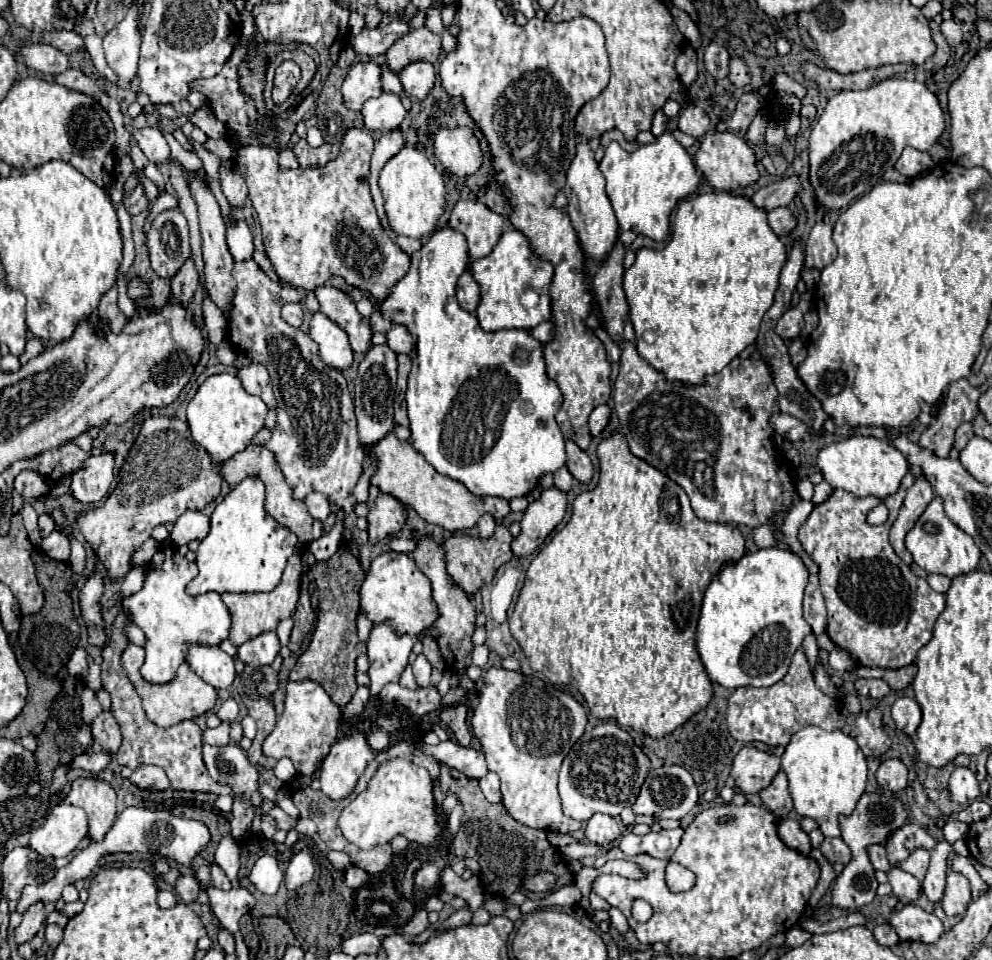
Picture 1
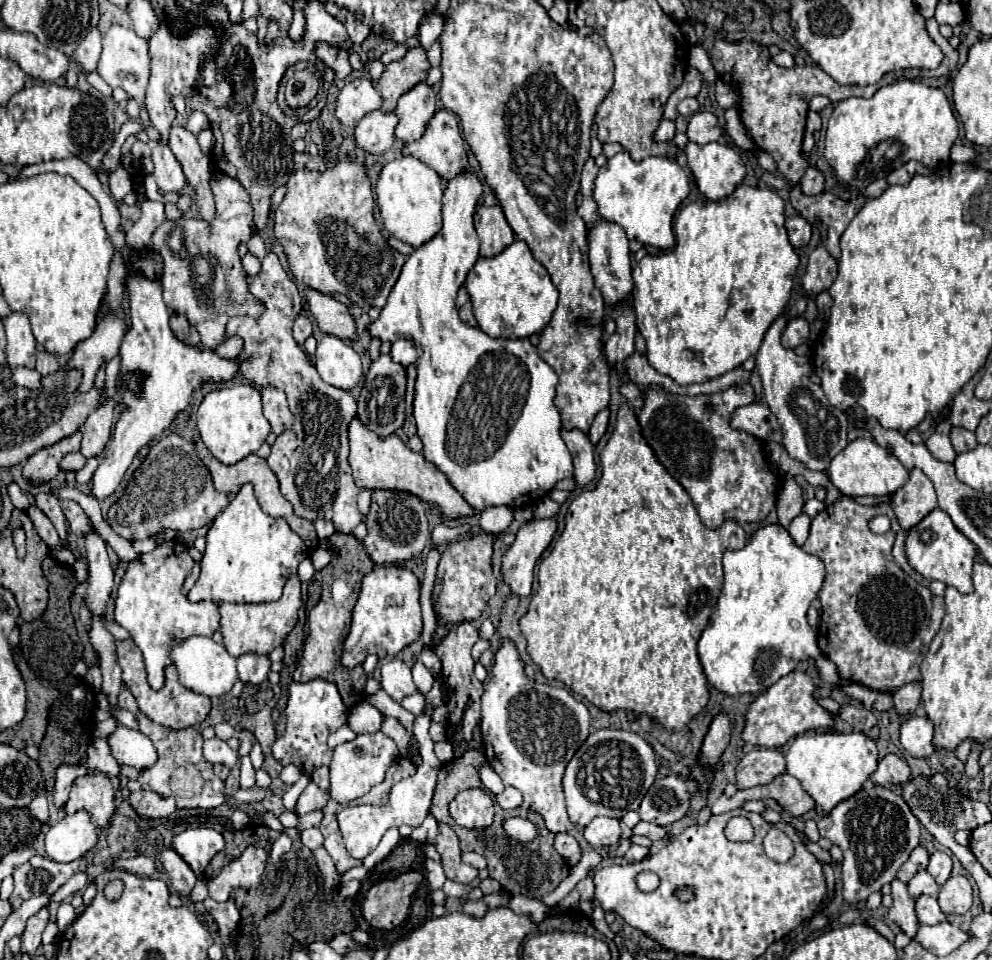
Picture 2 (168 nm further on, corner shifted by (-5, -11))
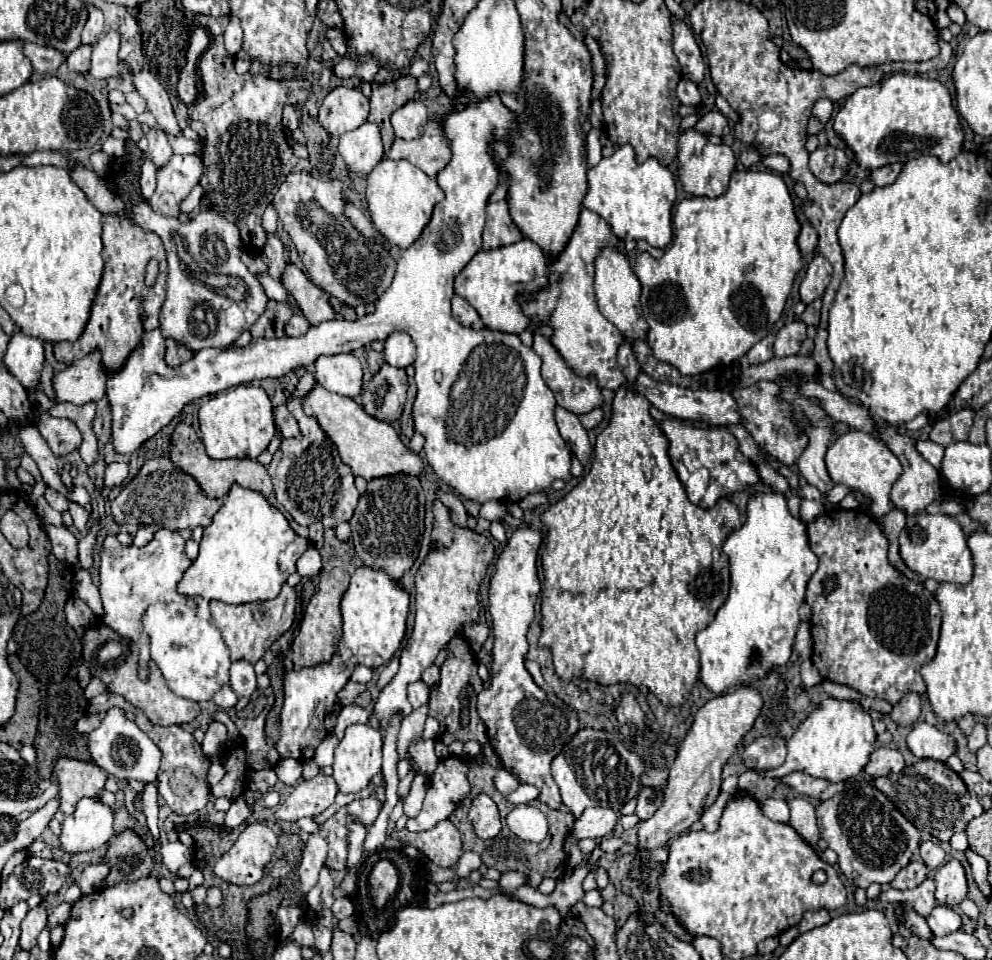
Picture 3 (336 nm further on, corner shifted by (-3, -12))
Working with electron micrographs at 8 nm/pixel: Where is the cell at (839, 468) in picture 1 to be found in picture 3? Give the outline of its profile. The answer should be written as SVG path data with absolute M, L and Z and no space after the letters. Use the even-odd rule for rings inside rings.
M848 431L846 435L838 437L828 449L826 467L834 483L842 483L854 491L860 491L866 497L866 501L860 505L862 511L874 517L884 517L892 509L888 493L896 479L902 475L902 465L898 457L886 447L886 443L878 437L872 437L862 431Z

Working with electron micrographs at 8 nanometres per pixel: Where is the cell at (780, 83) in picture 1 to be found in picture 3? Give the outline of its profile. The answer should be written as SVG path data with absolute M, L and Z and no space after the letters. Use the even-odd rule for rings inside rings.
M818 99L816 103L814 103L814 109L812 109L812 115L816 115L822 123L826 123L828 119L830 119L830 115L832 115L832 101L830 99Z

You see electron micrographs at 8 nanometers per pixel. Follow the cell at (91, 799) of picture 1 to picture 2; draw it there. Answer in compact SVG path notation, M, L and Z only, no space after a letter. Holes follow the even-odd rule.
M92 772L74 780L64 810L66 814L74 814L82 808L92 814L96 826L104 828L110 824L114 814L114 788L106 774Z

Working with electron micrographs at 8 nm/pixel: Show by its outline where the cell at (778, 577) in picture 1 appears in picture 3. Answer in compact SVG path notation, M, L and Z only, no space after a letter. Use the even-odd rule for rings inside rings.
M758 493L750 499L746 509L746 523L726 539L722 553L728 555L730 563L730 591L714 621L696 635L696 647L700 651L702 665L700 681L718 695L738 685L748 685L754 677L766 679L772 669L790 661L800 625L798 609L804 603L806 583L818 569L818 557L808 547L806 523L790 515L786 499L778 493Z

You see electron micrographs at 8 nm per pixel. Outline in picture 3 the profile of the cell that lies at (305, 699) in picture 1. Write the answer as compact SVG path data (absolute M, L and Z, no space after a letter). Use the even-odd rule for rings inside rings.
M360 567L352 575L350 587L342 599L344 633L334 657L330 659L330 663L308 667L302 671L288 671L284 677L280 741L276 743L276 751L282 759L296 759L300 763L306 763L316 755L322 739L334 731L334 723L340 711L336 693L344 689L356 665L374 669L390 661L406 635L408 613L410 593L398 581L390 579L386 571Z

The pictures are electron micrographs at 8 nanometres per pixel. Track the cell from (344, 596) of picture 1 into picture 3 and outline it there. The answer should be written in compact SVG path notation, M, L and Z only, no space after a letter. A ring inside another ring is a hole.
M334 529L324 531L324 539L316 545L316 549L322 555L322 571L312 577L312 583L316 585L316 593L310 599L304 619L300 623L298 635L292 641L290 651L284 655L284 667L288 671L300 671L304 667L316 667L322 663L328 663L340 643L342 637L342 611L340 601L346 593L346 587L350 585L352 573L362 565L360 557L354 551L354 545L350 541L340 541L334 533Z

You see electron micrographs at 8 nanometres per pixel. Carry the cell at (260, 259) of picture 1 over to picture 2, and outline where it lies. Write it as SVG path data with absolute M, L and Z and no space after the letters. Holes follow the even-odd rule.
M258 234L252 235L250 240L247 242L247 247L249 252L258 257L259 260L265 257L267 254L265 243Z

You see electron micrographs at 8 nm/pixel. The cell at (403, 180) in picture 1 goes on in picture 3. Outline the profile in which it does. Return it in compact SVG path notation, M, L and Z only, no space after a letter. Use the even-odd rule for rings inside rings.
M382 159L368 175L366 199L368 199L368 209L370 209L374 227L390 243L398 245L400 249L406 249L418 239L426 223L430 223L432 209L436 207L436 203L444 199L444 191L438 187L436 179L428 177L410 161Z

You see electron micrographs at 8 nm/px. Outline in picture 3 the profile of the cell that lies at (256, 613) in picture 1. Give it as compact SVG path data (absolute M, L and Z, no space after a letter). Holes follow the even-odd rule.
M284 585L280 595L270 601L246 603L246 605L228 605L222 601L210 601L212 623L222 633L222 639L230 649L232 661L246 659L250 663L262 659L262 655L270 649L270 645L292 627L294 609L296 609L296 591L290 585Z

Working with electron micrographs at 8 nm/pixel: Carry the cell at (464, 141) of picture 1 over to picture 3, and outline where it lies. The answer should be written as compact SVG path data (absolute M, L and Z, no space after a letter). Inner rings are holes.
M436 115L428 121L422 137L414 141L396 139L388 153L390 159L408 159L426 175L436 177L446 163L450 163L450 141L444 133L444 115Z

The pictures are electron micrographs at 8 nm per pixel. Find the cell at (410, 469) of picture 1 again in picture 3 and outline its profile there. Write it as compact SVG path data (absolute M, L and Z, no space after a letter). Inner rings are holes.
M316 385L306 395L304 413L318 419L320 427L326 431L326 435L338 447L342 461L348 467L352 467L354 477L364 477L366 481L386 477L386 475L400 475L400 473L420 477L426 471L420 455L412 453L400 441L400 435L394 431L394 427L390 423L384 423L384 421L378 421L378 419L366 415L366 411L354 399L334 395L330 391L326 391L324 387Z

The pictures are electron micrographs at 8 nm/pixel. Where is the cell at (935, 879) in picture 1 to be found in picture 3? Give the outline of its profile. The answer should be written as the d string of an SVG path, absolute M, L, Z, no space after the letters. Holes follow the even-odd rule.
M922 841L920 843L920 855L922 855L922 861L926 863L926 867L932 869L932 871L942 867L944 857L946 857L946 853L932 841Z

